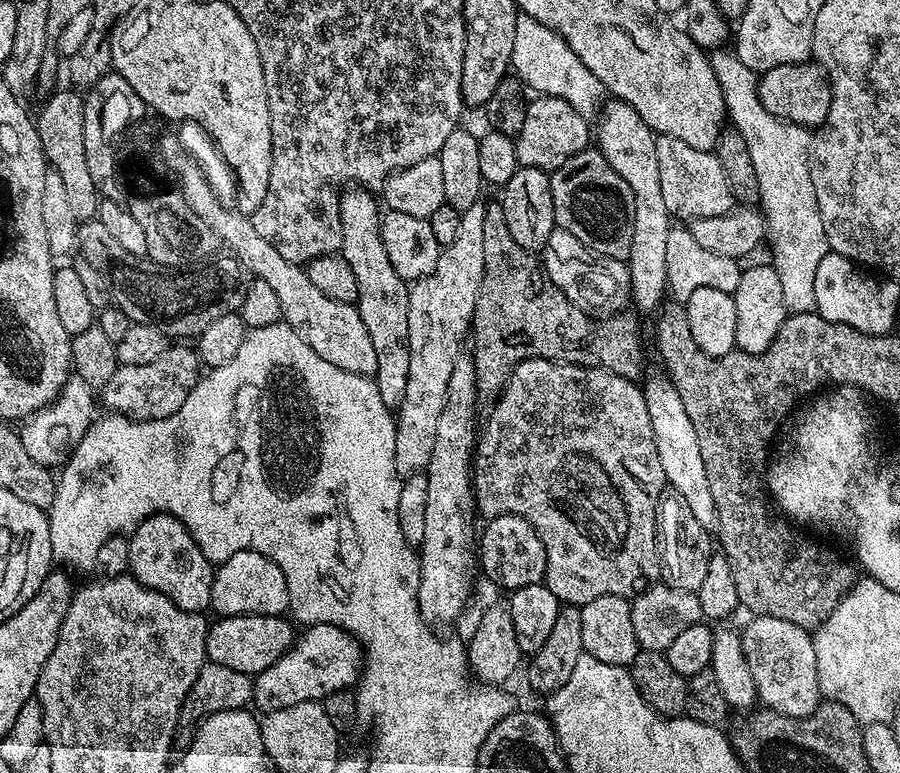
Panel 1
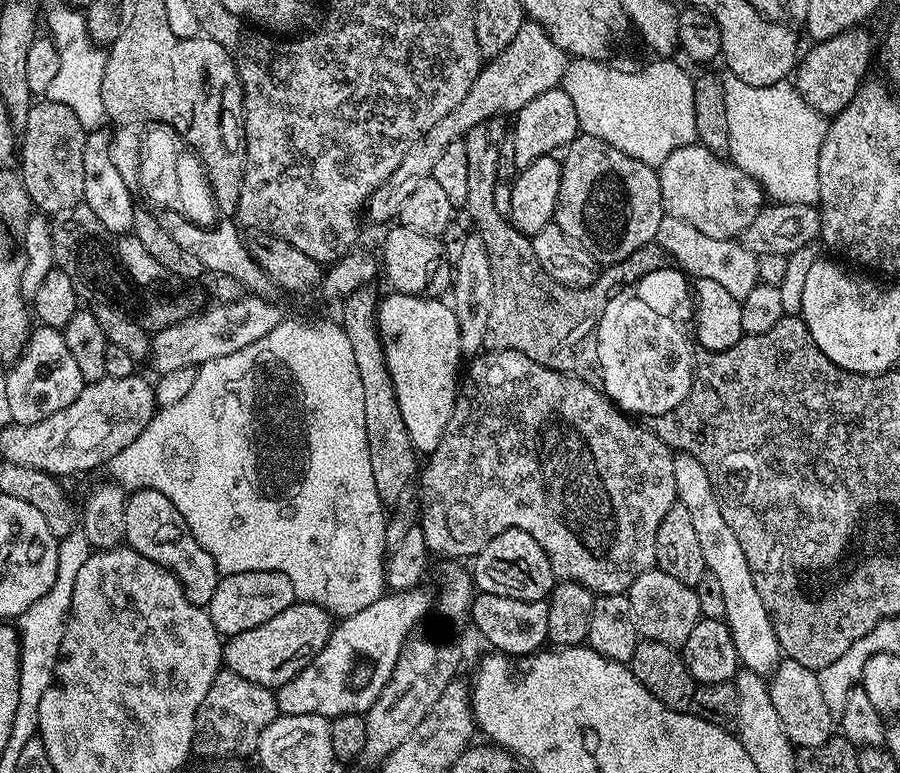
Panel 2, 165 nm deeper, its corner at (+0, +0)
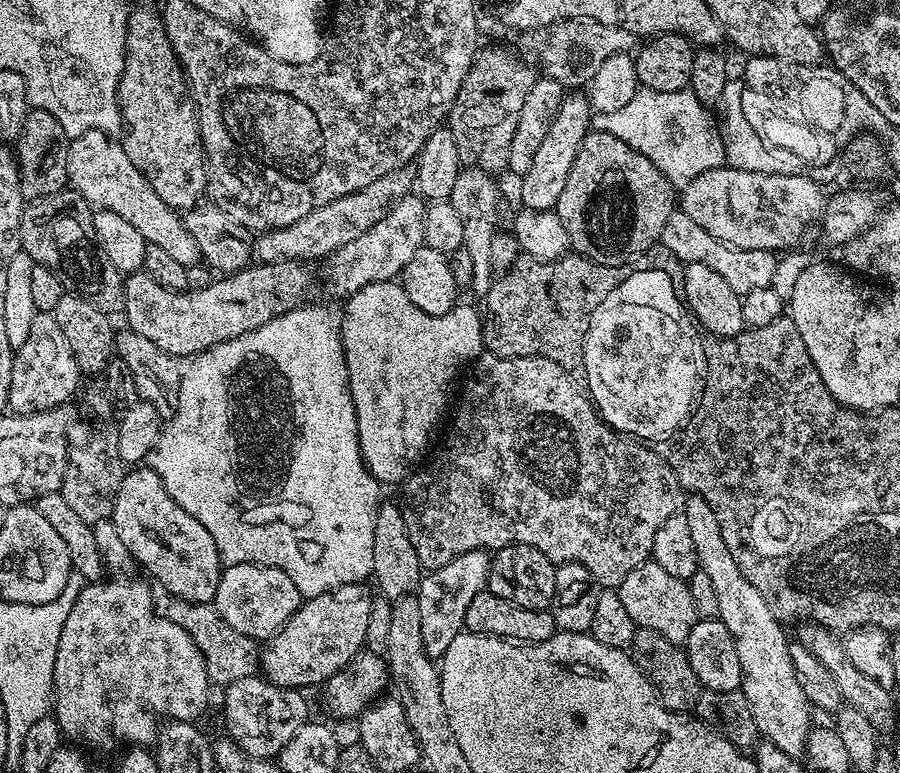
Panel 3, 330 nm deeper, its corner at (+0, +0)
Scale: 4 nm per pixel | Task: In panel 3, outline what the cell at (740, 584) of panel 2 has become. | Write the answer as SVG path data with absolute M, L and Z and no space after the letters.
M689 495L682 511L690 525L694 550L698 550L700 571L710 577L714 591L718 593L718 618L733 636L734 646L737 647L741 663L740 688L746 702L750 702L760 735L767 743L778 746L783 753L803 757L808 733L814 727L814 708L809 704L799 681L794 652L788 649L788 640L784 637L785 625L776 619L766 598L754 590L746 574L742 574L738 562L734 562L730 546L726 546L726 538L722 538L718 514L710 510L710 502L701 496Z

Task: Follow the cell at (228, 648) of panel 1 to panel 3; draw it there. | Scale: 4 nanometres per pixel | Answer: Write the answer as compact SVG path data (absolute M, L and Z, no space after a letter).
M367 583L338 586L326 594L307 597L300 609L273 634L262 648L262 672L272 684L283 688L308 690L311 684L323 685L325 680L338 674L365 647L370 610L374 606L373 589Z

